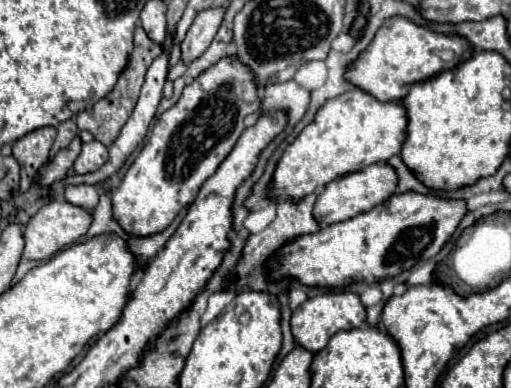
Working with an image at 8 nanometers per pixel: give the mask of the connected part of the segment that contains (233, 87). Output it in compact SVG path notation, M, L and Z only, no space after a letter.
M234 56L220 58L214 66L204 70L194 82L190 82L180 100L170 106L166 112L162 112L152 128L152 136L140 150L134 164L128 168L122 184L114 188L112 192L112 204L114 204L114 218L120 222L120 226L134 236L150 236L162 232L174 216L188 204L194 202L194 196L198 194L198 188L204 184L206 178L210 178L216 168L222 164L222 160L230 154L236 140L244 132L244 118L250 114L260 112L260 86L256 82L254 72L246 68L246 64L238 64Z

